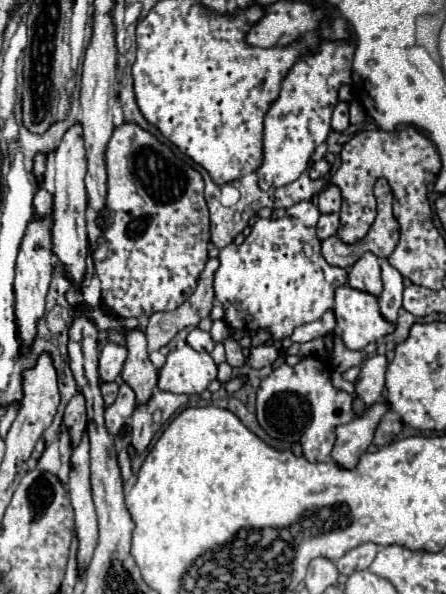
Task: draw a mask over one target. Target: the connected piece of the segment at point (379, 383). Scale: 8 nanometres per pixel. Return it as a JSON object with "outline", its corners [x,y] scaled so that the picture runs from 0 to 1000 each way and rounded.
{"outline":[[[845,596],[818,606],[818,613],[809,616],[809,630],[796,640],[796,670],[791,670],[796,697],[809,697],[814,690],[832,687],[841,677],[859,673],[863,626],[868,626],[863,599]]]}

